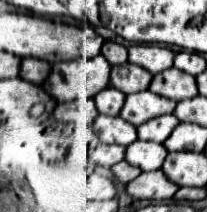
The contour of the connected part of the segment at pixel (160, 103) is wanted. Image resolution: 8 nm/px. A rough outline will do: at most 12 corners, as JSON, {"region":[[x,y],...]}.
{"region":[[150,90],[126,96],[120,116],[140,126],[172,114],[174,100]]}

